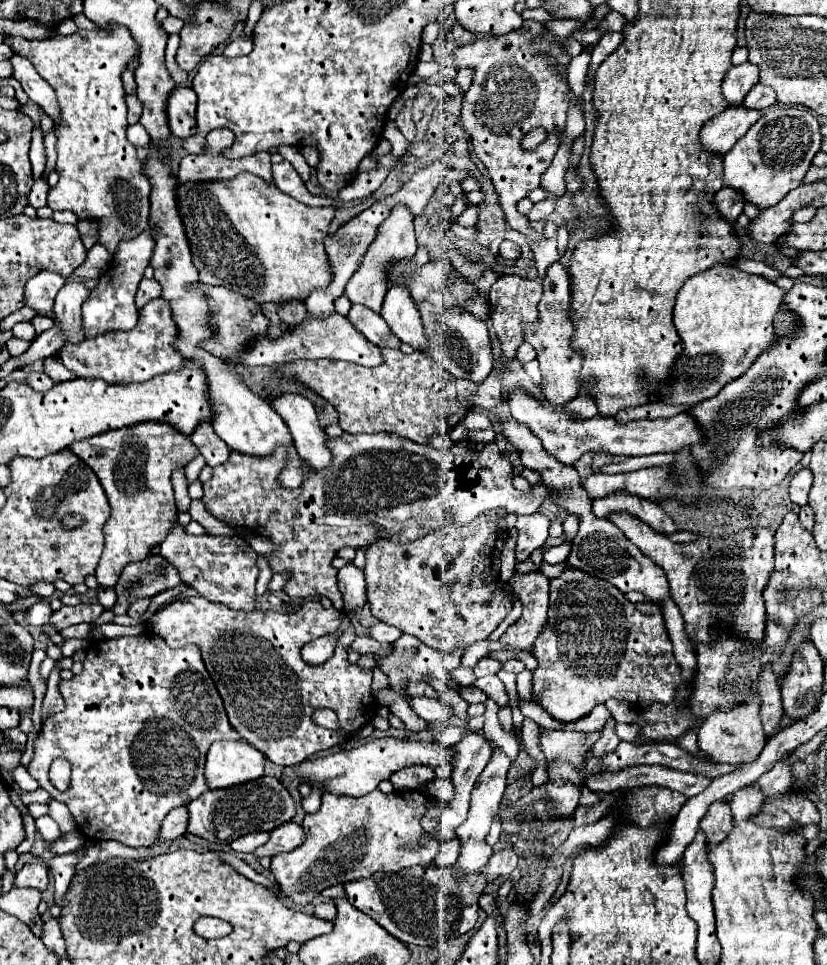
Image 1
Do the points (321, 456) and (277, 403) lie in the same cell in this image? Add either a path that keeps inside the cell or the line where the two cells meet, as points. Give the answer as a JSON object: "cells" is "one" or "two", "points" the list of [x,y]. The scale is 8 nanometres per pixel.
{"cells":"one","points":[[316,444]]}

